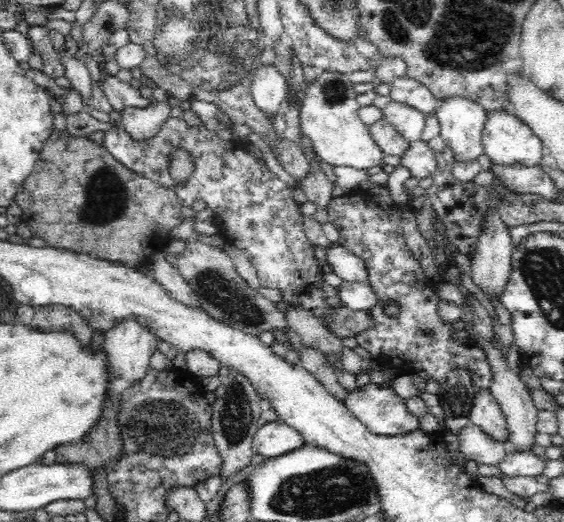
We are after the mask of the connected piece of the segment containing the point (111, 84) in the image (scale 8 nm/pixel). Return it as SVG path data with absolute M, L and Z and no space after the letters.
M105 74L102 82L105 97L109 99L114 110L119 112L125 110L127 107L146 107L152 101L152 99L141 96L139 90L135 90L127 82L118 80L116 76Z

